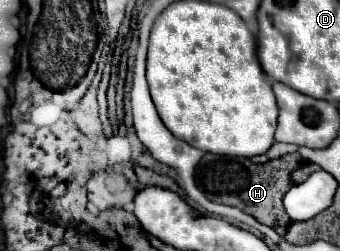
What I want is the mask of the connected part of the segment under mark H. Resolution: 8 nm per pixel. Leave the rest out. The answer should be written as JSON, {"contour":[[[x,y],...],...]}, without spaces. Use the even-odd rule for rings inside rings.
{"contour":[[[205,153],[199,167],[197,167],[197,187],[205,193],[209,201],[223,203],[223,205],[233,205],[247,215],[255,217],[259,223],[265,223],[273,227],[279,235],[285,235],[289,227],[289,215],[285,215],[283,209],[283,195],[289,191],[291,183],[291,173],[303,163],[299,153],[285,155],[281,159],[273,159],[267,163],[253,163],[251,159],[245,157],[221,157],[221,155],[211,155]]]}

